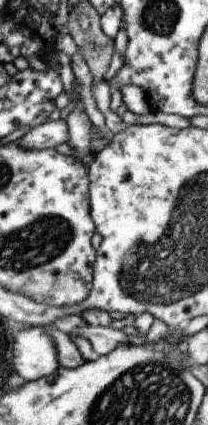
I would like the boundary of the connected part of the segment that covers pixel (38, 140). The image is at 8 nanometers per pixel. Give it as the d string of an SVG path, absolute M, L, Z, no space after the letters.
M47 120L45 123L33 126L17 141L21 149L39 151L45 148L55 148L67 141L67 125L65 120Z

